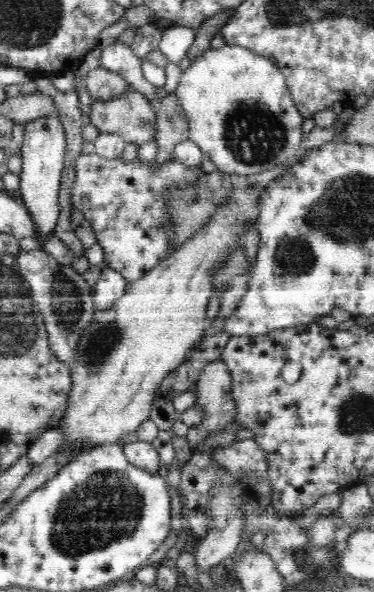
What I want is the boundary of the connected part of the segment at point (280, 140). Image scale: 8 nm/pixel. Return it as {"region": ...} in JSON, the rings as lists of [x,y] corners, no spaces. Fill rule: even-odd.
{"region":[[[235,44],[225,45],[219,49],[207,49],[203,54],[199,55],[190,66],[183,71],[178,86],[174,93],[179,97],[179,102],[183,107],[184,113],[188,118],[188,134],[189,139],[194,144],[200,147],[200,150],[209,158],[211,162],[215,163],[218,171],[239,176],[250,176],[265,172],[265,170],[271,170],[279,166],[284,166],[292,157],[295,157],[297,150],[300,149],[301,142],[303,140],[304,132],[301,129],[301,124],[305,118],[299,113],[299,109],[295,107],[295,103],[291,98],[284,73],[278,67],[275,61],[271,58],[265,58],[265,56],[257,54],[255,51],[237,46]]]}

